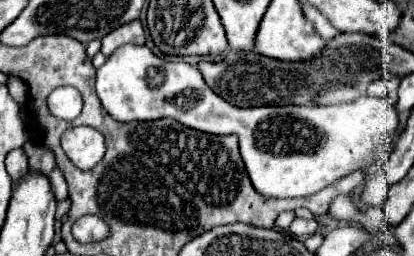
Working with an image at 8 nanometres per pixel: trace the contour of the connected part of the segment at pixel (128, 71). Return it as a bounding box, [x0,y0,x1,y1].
[96,45,398,197]

